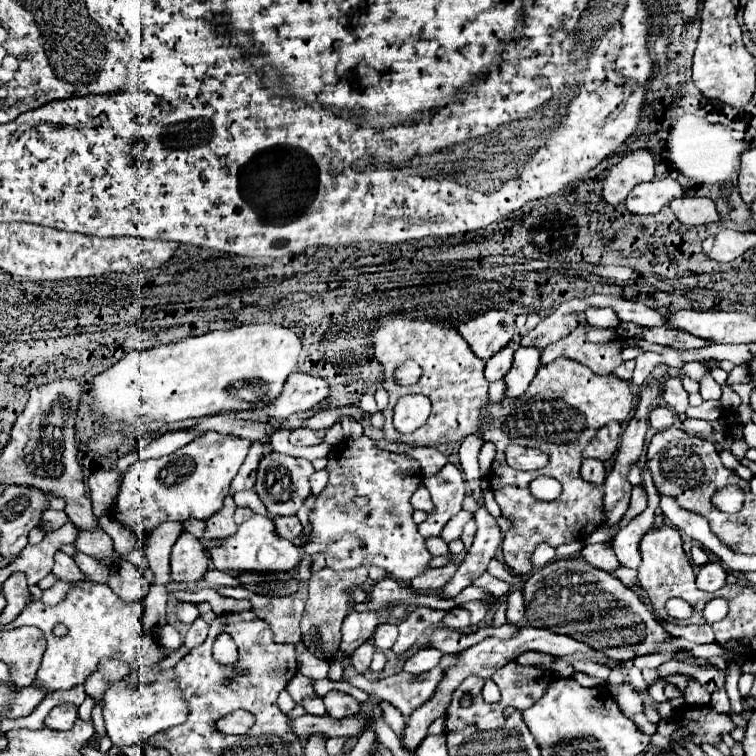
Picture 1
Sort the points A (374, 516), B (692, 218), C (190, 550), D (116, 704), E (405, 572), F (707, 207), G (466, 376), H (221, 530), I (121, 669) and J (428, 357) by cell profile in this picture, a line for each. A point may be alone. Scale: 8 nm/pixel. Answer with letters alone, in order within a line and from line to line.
A E
B F
C
D
G J
H
I

